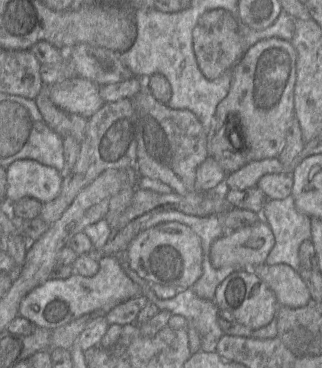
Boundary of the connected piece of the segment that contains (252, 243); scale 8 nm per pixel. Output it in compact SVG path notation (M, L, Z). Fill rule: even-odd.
M261 220L252 226L227 231L215 240L210 249L211 264L216 269L234 265L252 270L266 262L274 245L270 226Z

